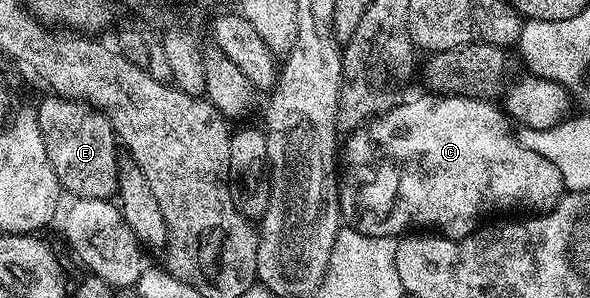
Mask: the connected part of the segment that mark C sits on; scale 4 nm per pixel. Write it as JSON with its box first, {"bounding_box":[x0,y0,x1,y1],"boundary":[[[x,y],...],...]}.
{"bounding_box":[355,96,563,239],"boundary":[[[426,96],[415,97],[408,105],[396,104],[383,114],[383,129],[373,130],[376,154],[391,161],[392,169],[388,177],[379,175],[358,186],[355,213],[359,216],[359,232],[370,237],[395,237],[406,234],[410,225],[432,225],[432,230],[442,236],[458,239],[475,232],[479,216],[490,209],[523,208],[541,214],[549,212],[563,198],[561,171],[545,155],[521,147],[502,108],[494,109],[492,102],[476,101],[474,97]]]}

